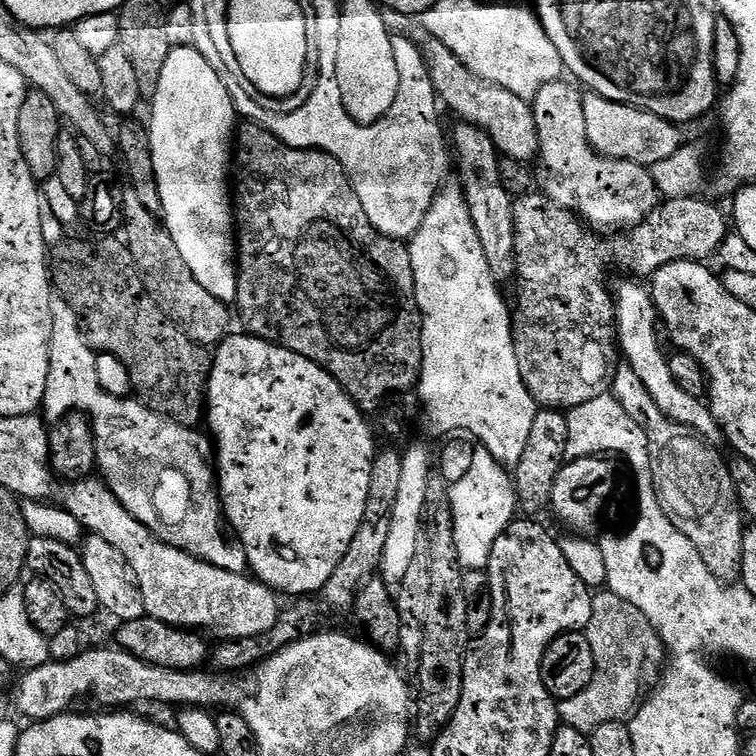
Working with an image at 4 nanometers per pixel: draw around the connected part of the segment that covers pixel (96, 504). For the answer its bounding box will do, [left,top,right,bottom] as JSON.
[62,478,282,640]

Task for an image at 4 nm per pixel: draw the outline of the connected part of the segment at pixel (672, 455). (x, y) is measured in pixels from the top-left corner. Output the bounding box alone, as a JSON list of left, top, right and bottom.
[610,362,746,582]

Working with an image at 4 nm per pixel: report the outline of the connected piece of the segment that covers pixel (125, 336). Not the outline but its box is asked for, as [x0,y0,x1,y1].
[50,239,213,429]

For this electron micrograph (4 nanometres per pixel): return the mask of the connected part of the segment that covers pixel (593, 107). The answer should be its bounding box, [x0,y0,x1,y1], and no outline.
[584,92,682,166]

